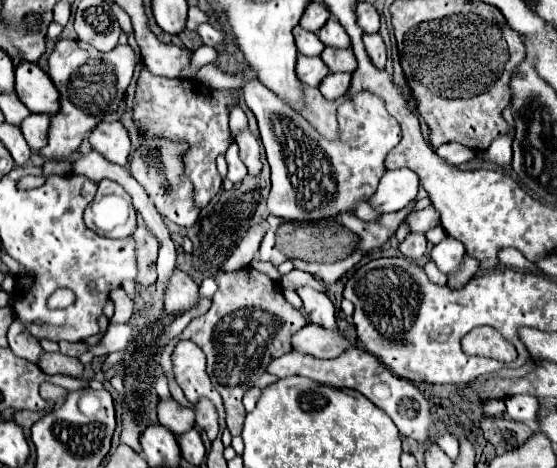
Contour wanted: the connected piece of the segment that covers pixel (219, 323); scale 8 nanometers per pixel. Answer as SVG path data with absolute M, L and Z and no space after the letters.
M251 266L235 272L217 270L215 274L211 272L211 276L219 286L213 296L213 306L203 316L193 318L187 324L183 330L183 340L195 342L207 354L211 382L219 390L225 404L227 428L231 436L239 436L245 418L241 404L243 394L265 372L273 358L291 352L289 340L307 324L307 318L283 298L277 282Z

